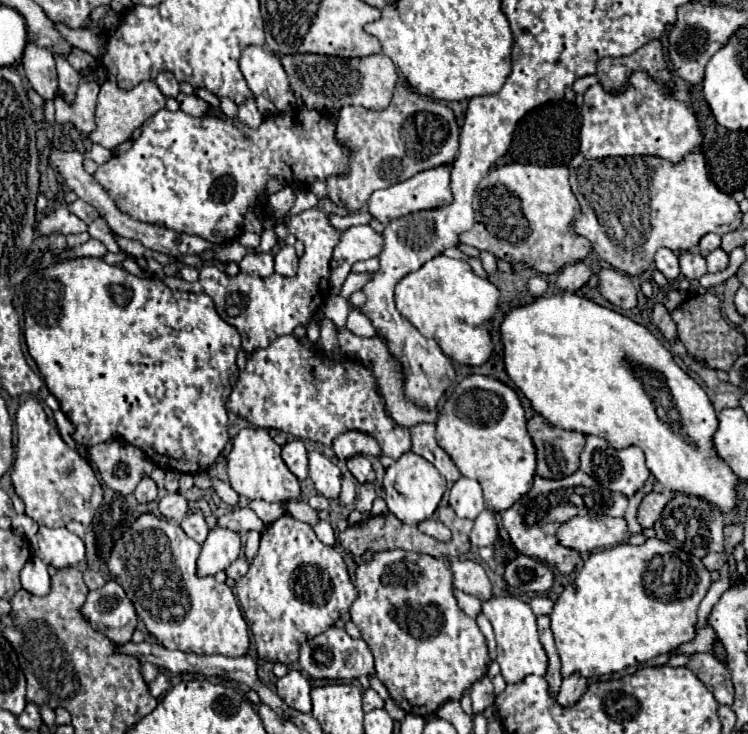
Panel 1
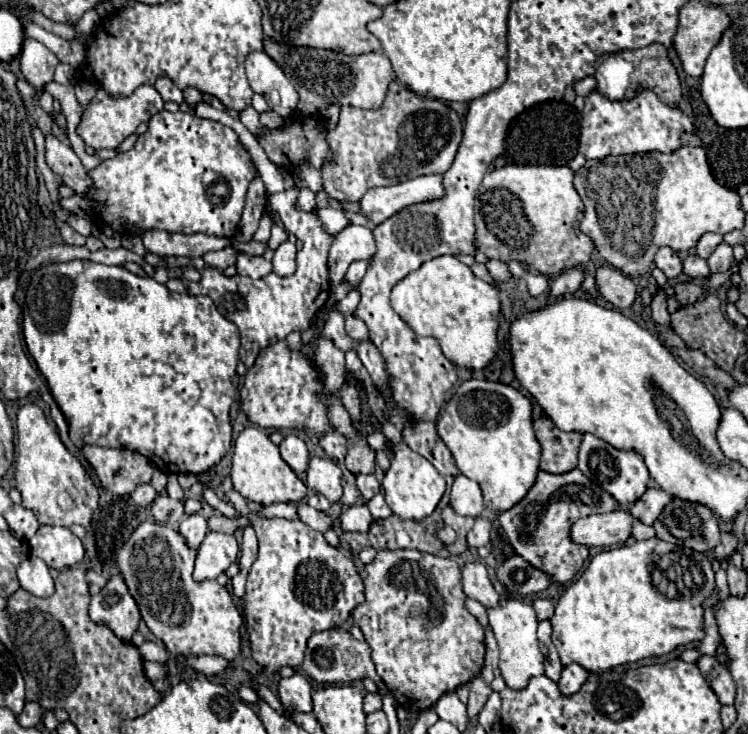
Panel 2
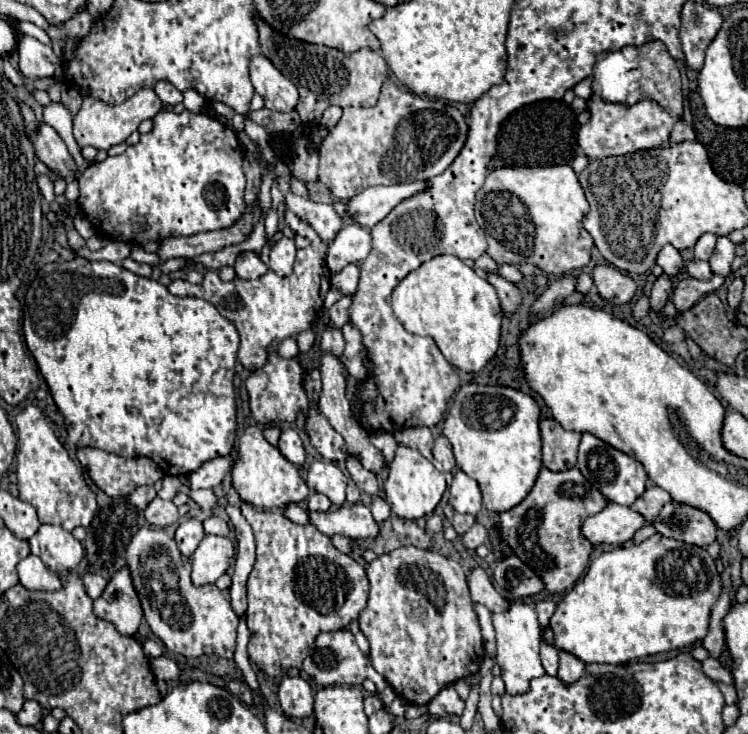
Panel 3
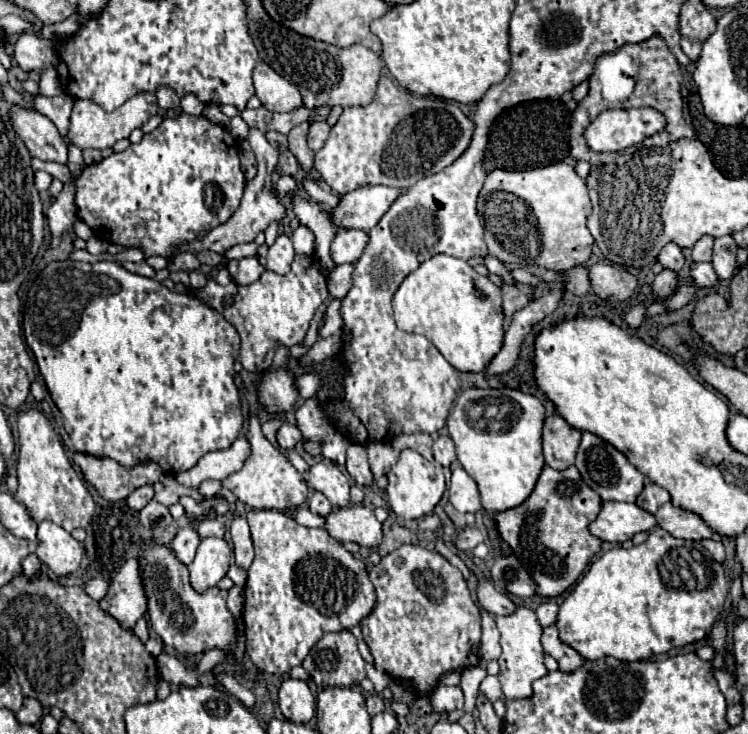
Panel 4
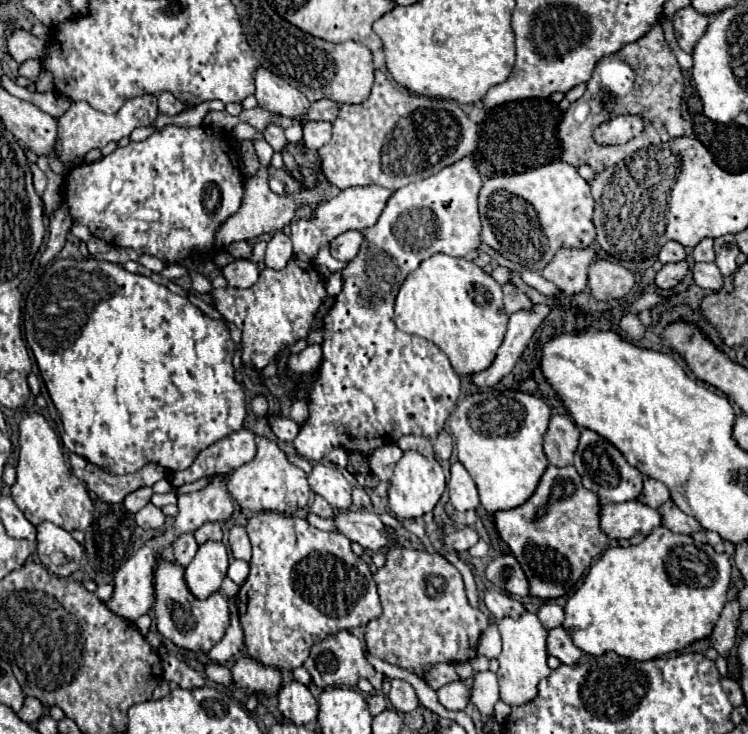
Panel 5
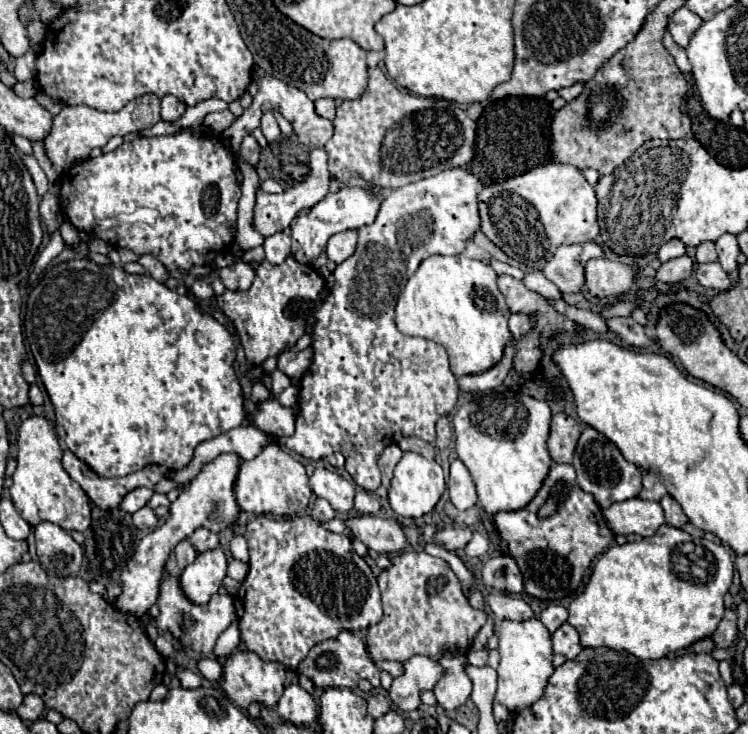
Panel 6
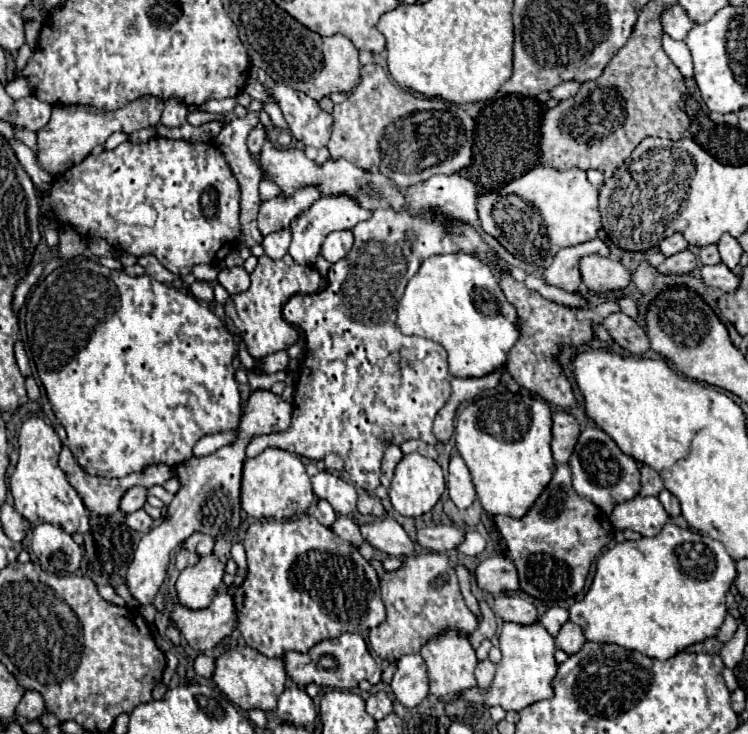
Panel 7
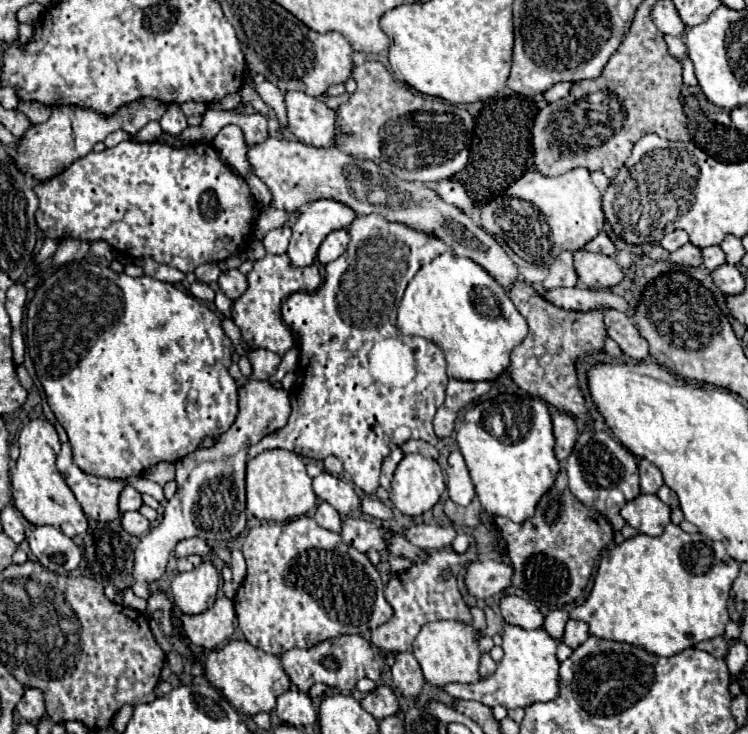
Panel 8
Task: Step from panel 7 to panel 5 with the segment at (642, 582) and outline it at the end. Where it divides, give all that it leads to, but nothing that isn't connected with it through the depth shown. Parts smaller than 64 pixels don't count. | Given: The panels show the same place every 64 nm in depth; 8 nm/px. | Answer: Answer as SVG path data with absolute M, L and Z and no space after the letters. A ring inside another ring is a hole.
M658 526L636 546L612 546L592 562L582 586L564 606L564 628L572 642L590 656L602 656L612 650L630 660L654 660L668 652L680 650L696 640L708 638L724 604L730 586L730 558L718 554L710 544L700 544L692 536L680 536Z

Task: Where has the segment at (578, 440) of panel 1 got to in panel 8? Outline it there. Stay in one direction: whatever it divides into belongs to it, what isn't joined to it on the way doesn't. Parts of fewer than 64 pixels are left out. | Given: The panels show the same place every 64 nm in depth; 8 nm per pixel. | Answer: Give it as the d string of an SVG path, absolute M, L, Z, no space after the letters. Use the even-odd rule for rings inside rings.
M566 412L552 414L552 424L554 424L554 438L556 438L554 452L556 452L556 458L564 464L566 458L570 456L574 444L576 444L578 426L576 426L574 418Z

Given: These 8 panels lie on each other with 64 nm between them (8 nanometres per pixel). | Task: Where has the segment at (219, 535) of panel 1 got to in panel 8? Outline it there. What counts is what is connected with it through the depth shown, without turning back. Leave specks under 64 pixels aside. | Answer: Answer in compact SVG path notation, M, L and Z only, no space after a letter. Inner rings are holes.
M204 560L194 570L178 574L174 578L172 582L174 602L184 614L200 614L214 604L218 584L220 570L210 560Z

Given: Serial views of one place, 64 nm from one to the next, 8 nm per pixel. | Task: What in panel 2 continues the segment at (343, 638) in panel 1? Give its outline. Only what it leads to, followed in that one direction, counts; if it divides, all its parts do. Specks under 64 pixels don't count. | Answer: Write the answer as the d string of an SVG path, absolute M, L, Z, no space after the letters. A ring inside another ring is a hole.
M332 628L326 632L318 632L316 636L312 636L306 644L306 652L304 652L304 662L302 662L302 672L306 672L312 680L316 682L354 682L354 680L362 680L366 676L370 676L376 684L380 682L374 662L370 658L370 646L368 642L358 642L350 636L348 630L342 628Z

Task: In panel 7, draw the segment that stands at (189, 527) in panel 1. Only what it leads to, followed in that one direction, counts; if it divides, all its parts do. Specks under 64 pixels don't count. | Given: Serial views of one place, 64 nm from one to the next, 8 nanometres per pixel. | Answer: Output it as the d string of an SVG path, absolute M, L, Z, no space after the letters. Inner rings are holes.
M178 548L178 552L176 552L176 566L178 566L178 570L184 570L186 566L196 564L198 558L200 558L198 554L188 552L188 550L184 550L184 548Z

